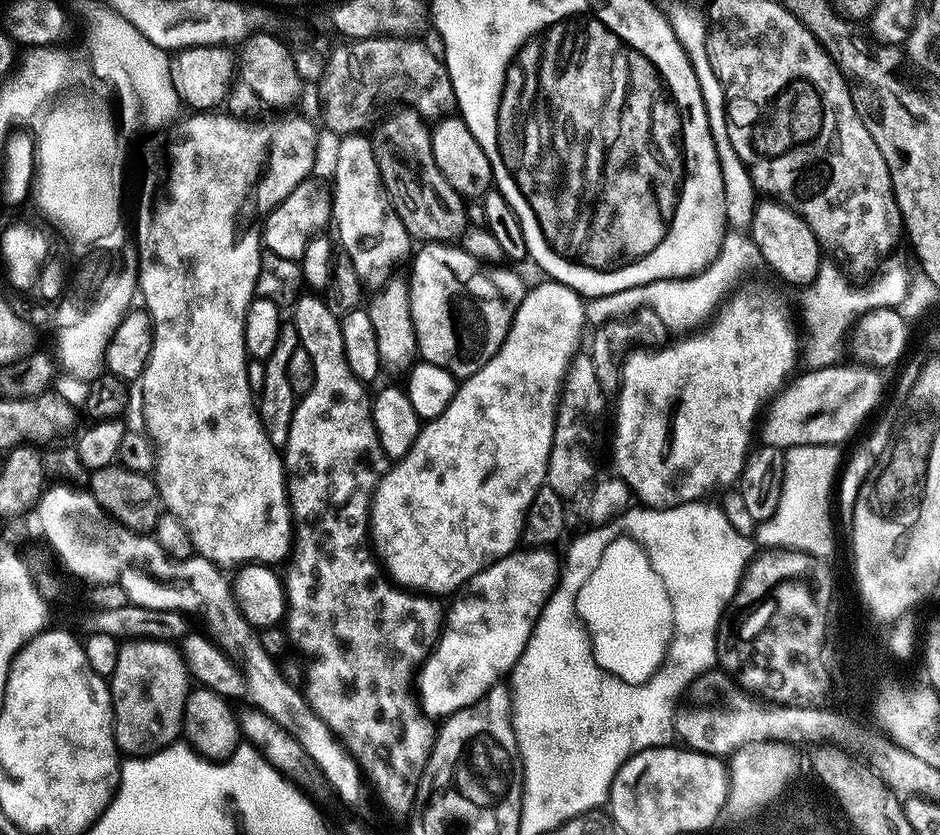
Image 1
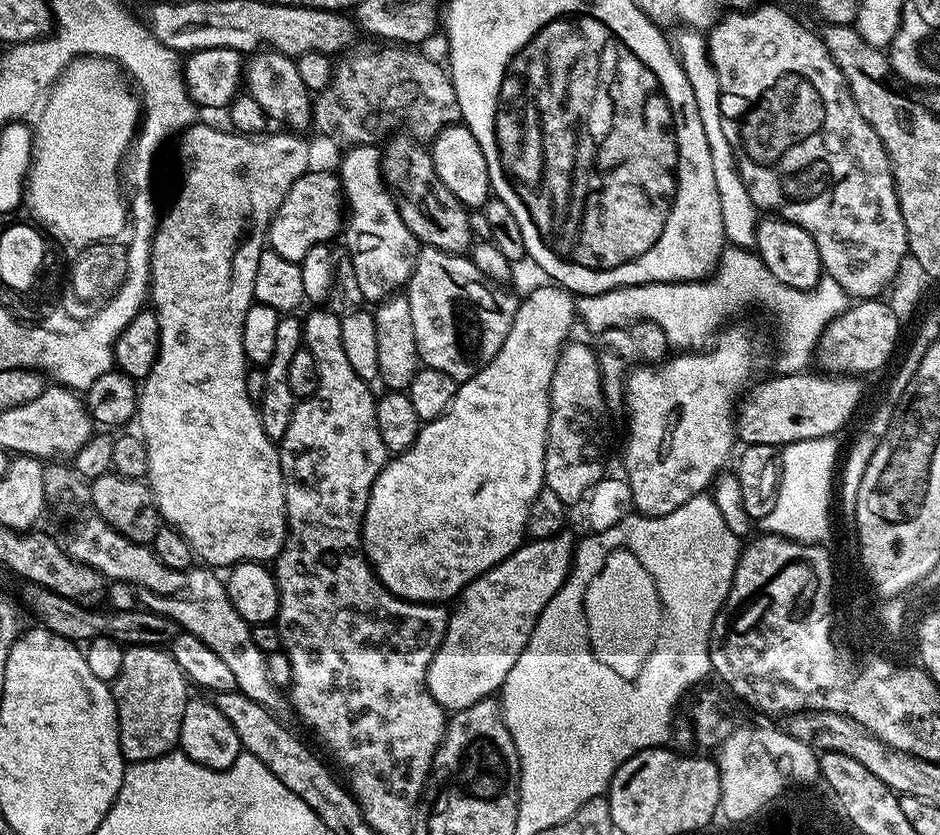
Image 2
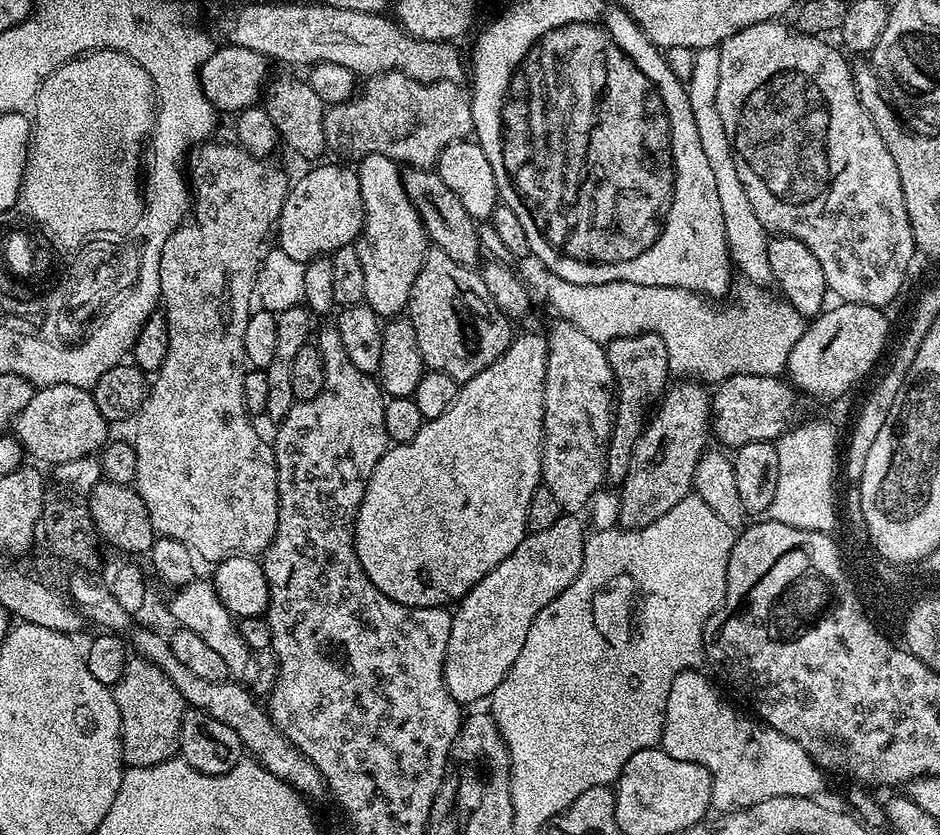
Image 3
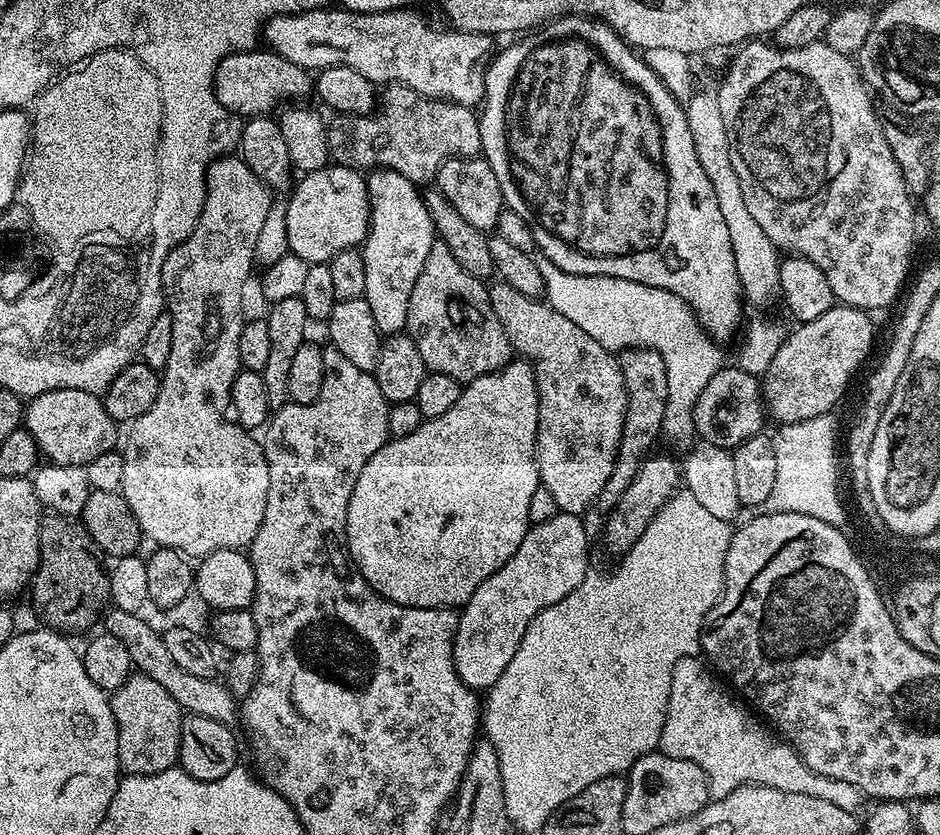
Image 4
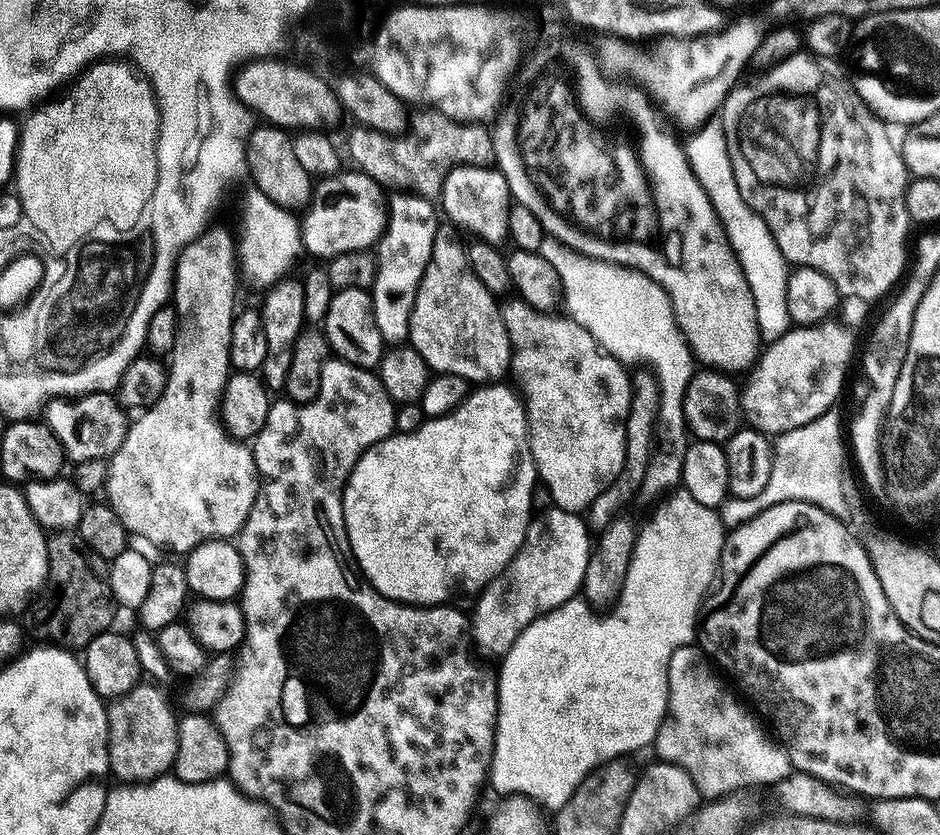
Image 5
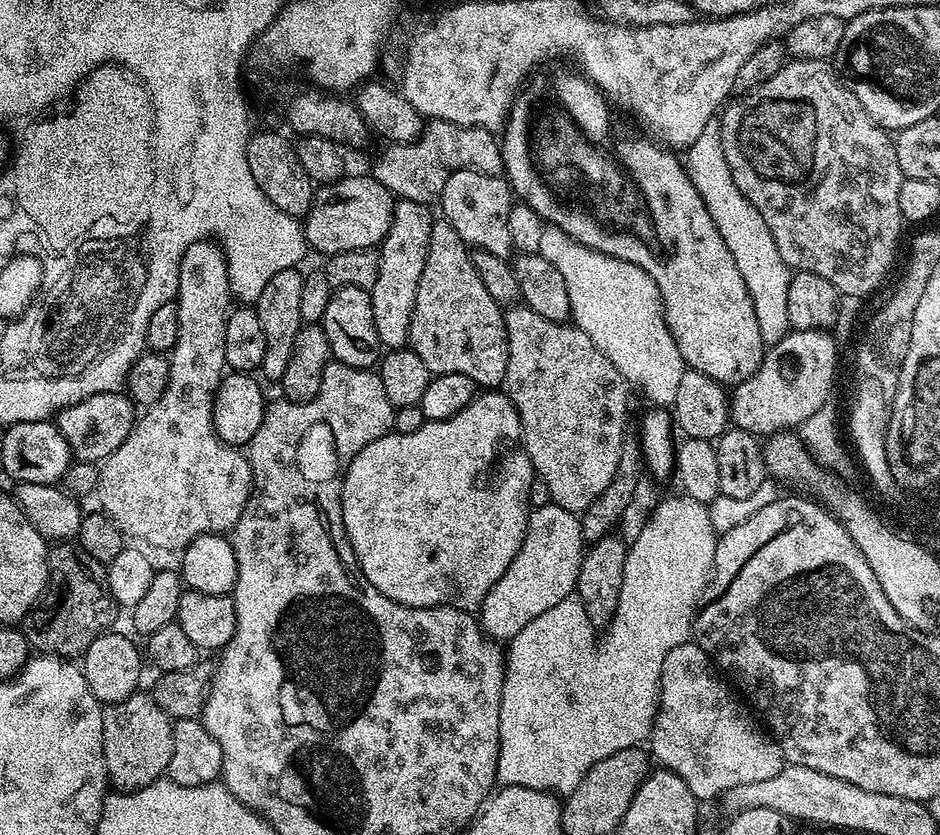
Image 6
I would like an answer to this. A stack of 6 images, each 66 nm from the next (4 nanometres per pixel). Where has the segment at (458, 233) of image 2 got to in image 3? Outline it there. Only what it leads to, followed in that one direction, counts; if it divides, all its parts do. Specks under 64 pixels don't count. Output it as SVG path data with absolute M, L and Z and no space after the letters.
M408 168L402 177L406 198L410 198L429 241L453 262L458 262L458 266L475 269L482 258L476 229L478 222L470 214L466 214L462 201L448 189L446 182L442 182L442 178L432 168Z

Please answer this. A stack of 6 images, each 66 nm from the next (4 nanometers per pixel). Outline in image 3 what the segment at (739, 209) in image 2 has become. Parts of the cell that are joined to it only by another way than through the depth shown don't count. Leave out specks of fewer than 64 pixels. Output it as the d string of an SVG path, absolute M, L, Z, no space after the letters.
M717 47L704 48L691 58L692 73L686 76L690 110L694 110L694 126L698 126L698 138L702 138L702 151L710 158L710 171L714 173L714 183L718 190L718 202L722 205L722 222L726 226L728 255L739 275L752 284L768 286L773 283L768 253L769 233L764 231L764 224L758 222L746 190L742 190L742 178L738 178L738 166L734 166L734 154L726 126L722 126L722 114L718 114L718 62L720 51Z

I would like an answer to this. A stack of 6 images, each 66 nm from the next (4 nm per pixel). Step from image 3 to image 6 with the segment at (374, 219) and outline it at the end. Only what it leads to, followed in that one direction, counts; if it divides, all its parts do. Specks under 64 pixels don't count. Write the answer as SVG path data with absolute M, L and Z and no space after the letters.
M397 199L392 205L392 225L378 245L380 265L378 266L378 282L370 289L372 293L372 309L374 310L374 330L378 330L378 338L385 349L402 348L408 344L410 322L414 314L414 298L418 298L418 282L422 282L422 270L426 266L426 254L430 246L430 230L434 219L433 209L426 204Z

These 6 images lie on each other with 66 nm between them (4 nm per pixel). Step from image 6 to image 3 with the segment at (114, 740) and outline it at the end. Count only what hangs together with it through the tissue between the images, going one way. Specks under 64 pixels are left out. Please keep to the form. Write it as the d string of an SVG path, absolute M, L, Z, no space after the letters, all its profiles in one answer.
M129 659L124 676L112 688L112 697L120 711L120 741L125 765L132 770L147 770L150 766L167 764L177 755L180 727L186 711L182 694L154 666L154 662Z

